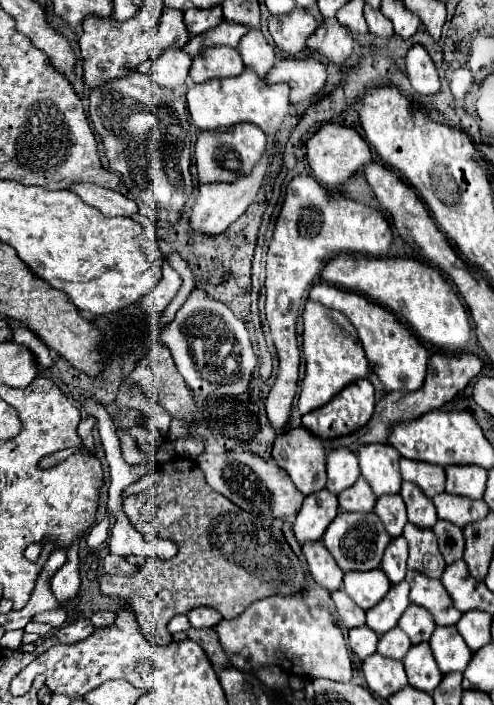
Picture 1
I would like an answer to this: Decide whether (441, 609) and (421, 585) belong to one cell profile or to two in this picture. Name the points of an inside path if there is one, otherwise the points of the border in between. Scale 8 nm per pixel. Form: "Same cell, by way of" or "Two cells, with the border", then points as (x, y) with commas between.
Same cell, by way of (418, 592)

